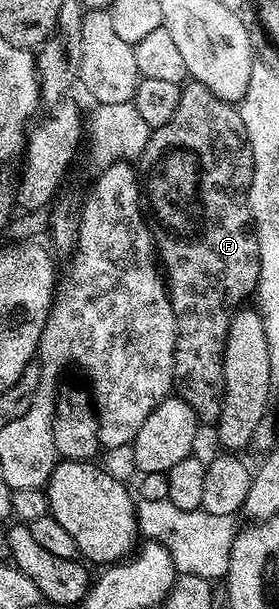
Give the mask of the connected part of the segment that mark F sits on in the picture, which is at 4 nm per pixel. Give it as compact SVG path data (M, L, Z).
M186 82L181 87L175 117L150 134L139 158L139 167L143 172L143 195L151 212L155 255L167 280L169 300L177 322L173 387L202 424L213 425L218 422L221 404L225 401L223 357L229 322L244 304L241 302L256 292L261 268L259 241L248 201L249 187L253 183L253 154L240 110L234 104L215 97L207 85Z

